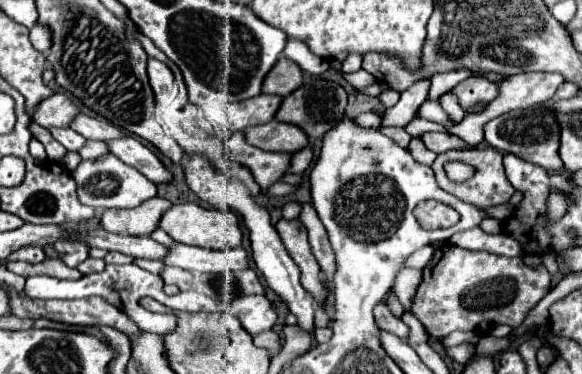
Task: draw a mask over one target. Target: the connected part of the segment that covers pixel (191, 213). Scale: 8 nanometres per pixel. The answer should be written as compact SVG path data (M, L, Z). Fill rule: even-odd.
M195 203L173 205L161 217L159 227L163 231L167 231L179 243L207 247L207 249L233 249L233 247L241 247L241 239L243 239L243 231L239 227L239 217L233 211L227 211L227 209L203 209L203 207L195 205Z

